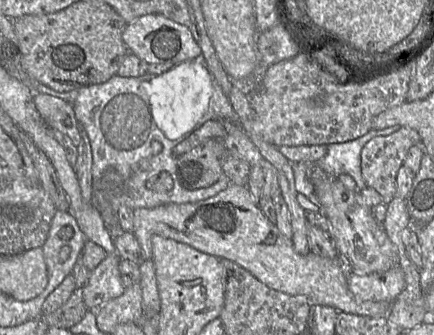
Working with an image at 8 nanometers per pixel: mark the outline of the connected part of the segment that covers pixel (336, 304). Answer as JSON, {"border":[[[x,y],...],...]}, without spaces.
{"border":[[[231,184],[216,196],[196,203],[167,203],[153,208],[136,208],[133,210],[133,230],[143,253],[143,261],[153,259],[152,237],[160,235],[175,241],[185,243],[197,250],[233,261],[249,271],[259,281],[271,289],[289,295],[306,297],[313,307],[324,305],[335,308],[338,312],[345,312],[369,317],[386,317],[392,307],[392,302],[363,301],[357,299],[348,288],[348,274],[351,273],[342,260],[329,259],[309,252],[306,255],[296,253],[292,238],[283,236],[276,225],[271,223],[262,212],[260,206],[254,202],[247,185]]]}

